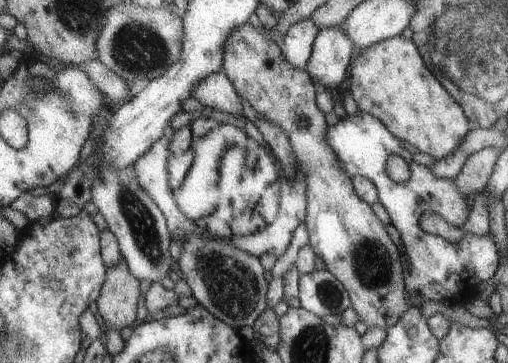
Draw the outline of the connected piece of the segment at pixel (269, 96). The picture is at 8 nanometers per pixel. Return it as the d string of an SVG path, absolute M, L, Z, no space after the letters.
M250 23L237 25L226 40L226 48L222 58L221 70L231 80L237 94L255 108L259 116L267 117L277 123L290 138L299 169L306 178L306 228L309 245L315 254L320 256L327 270L334 273L345 285L350 295L350 304L356 310L360 320L368 328L379 327L390 329L400 322L409 308L409 300L405 298L406 284L403 284L403 266L399 260L399 251L389 238L387 230L383 230L381 220L373 214L371 206L355 192L353 179L341 168L338 156L326 141L329 128L325 113L318 107L317 86L310 73L305 69L295 68L285 57L281 46L277 44L265 28L260 29Z

